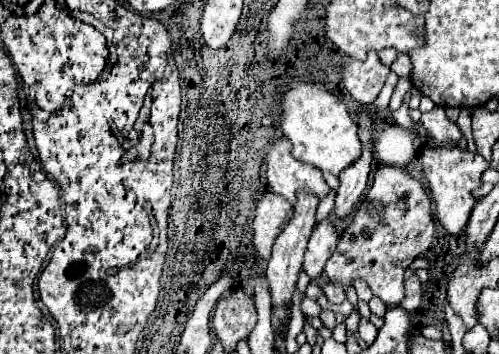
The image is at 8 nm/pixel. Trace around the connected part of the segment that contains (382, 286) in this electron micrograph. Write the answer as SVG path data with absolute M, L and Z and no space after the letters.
M380 167L374 175L372 189L354 213L354 221L328 259L324 275L330 283L340 287L348 287L356 279L362 279L384 305L396 307L404 299L404 269L430 247L432 237L434 219L430 197L422 183L412 179L404 169Z

